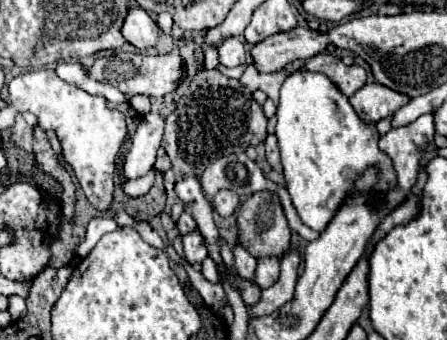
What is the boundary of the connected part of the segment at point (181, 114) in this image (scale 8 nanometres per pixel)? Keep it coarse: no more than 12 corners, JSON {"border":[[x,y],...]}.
{"border":[[216,69],[166,117],[178,177],[256,147],[268,119]]}

